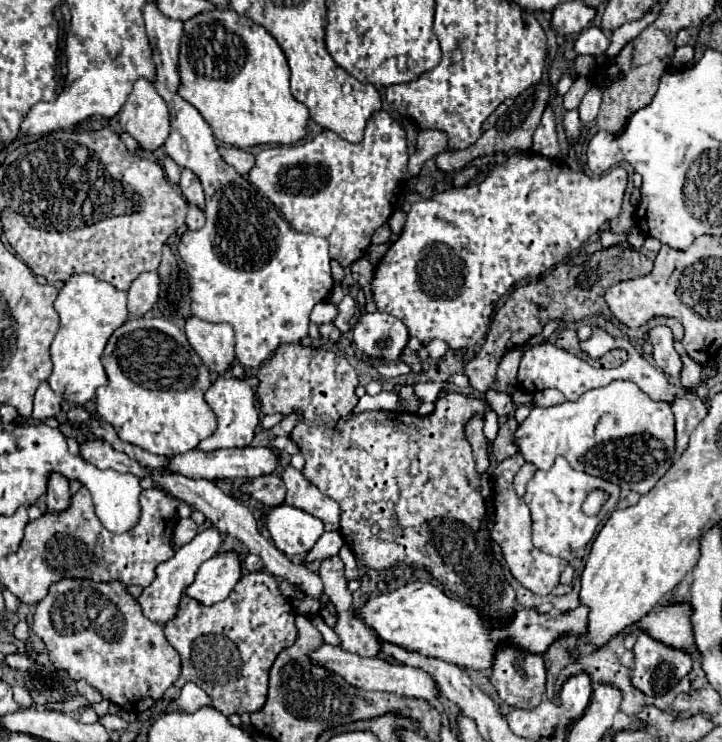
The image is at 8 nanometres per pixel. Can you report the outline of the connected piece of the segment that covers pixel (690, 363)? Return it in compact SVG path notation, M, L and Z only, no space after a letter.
M684 354L682 356L682 372L680 372L680 384L682 384L682 388L694 390L696 384L700 382L700 372L702 372L702 366L696 364L688 354Z

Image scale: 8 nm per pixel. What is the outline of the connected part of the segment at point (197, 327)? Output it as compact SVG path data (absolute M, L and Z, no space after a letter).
M196 316L186 318L186 338L202 362L216 374L230 368L234 360L234 332L228 324L204 322Z

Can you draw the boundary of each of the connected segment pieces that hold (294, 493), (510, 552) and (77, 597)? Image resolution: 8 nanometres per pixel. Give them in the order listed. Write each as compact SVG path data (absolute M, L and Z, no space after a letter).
M286 466L282 480L286 484L286 504L320 518L326 532L340 528L340 506L332 498L322 494L314 484L310 484L300 470Z
M514 454L512 458L500 462L492 474L492 484L494 484L494 514L496 514L496 522L490 528L490 536L492 540L502 548L502 554L510 566L512 576L528 590L532 590L538 596L548 596L560 580L562 570L568 566L568 562L564 562L562 558L554 558L550 554L544 554L542 550L532 546L530 534L532 534L532 520L530 520L530 510L526 506L526 502L514 492L512 488L512 480L516 476L516 472L524 466L524 458L520 454Z
M64 578L54 582L44 600L38 602L32 630L44 640L52 664L66 670L70 678L84 678L88 684L98 688L102 696L128 712L144 712L156 700L162 698L168 686L180 674L180 656L164 638L164 626L148 620L142 614L138 600L126 590L118 580L112 582L92 582L84 578Z

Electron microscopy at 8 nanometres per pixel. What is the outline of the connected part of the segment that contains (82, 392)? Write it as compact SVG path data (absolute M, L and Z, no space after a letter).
M72 274L60 288L54 310L60 316L60 328L50 346L54 366L48 384L64 400L72 404L86 404L94 398L96 388L108 382L100 356L112 332L128 318L126 292L98 280L94 274Z

